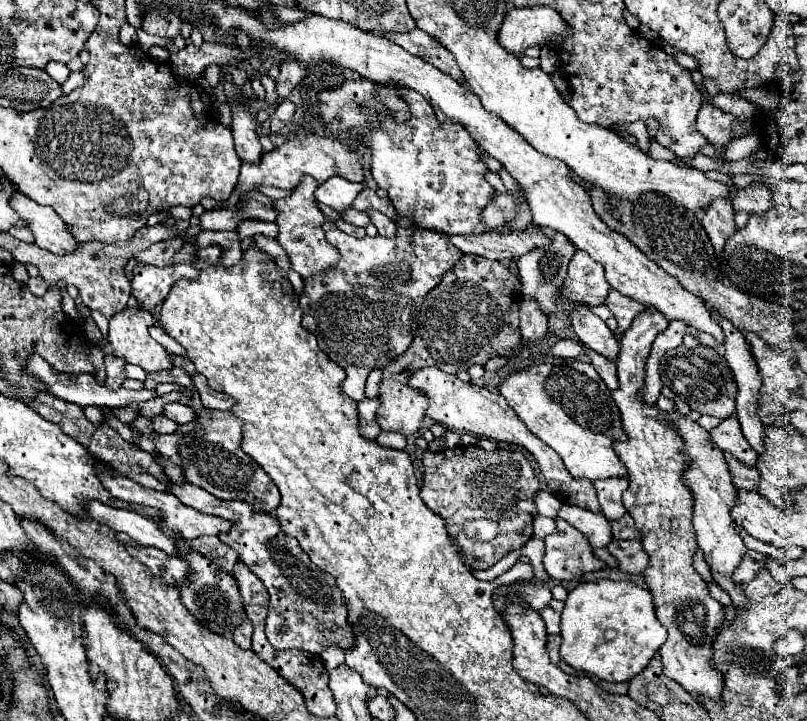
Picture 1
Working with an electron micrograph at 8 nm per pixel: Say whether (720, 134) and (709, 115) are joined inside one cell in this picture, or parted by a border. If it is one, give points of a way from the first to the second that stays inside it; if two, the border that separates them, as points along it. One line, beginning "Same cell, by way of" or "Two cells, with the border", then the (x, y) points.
Same cell, by way of (715, 130)

